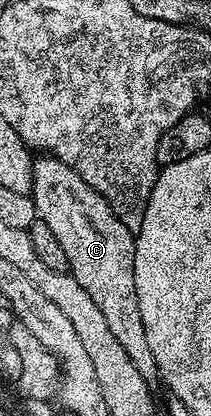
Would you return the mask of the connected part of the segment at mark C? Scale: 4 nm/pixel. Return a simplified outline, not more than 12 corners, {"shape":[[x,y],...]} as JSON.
{"shape":[[35,160],[30,196],[69,272],[142,371],[152,356],[135,234],[73,168]]}

